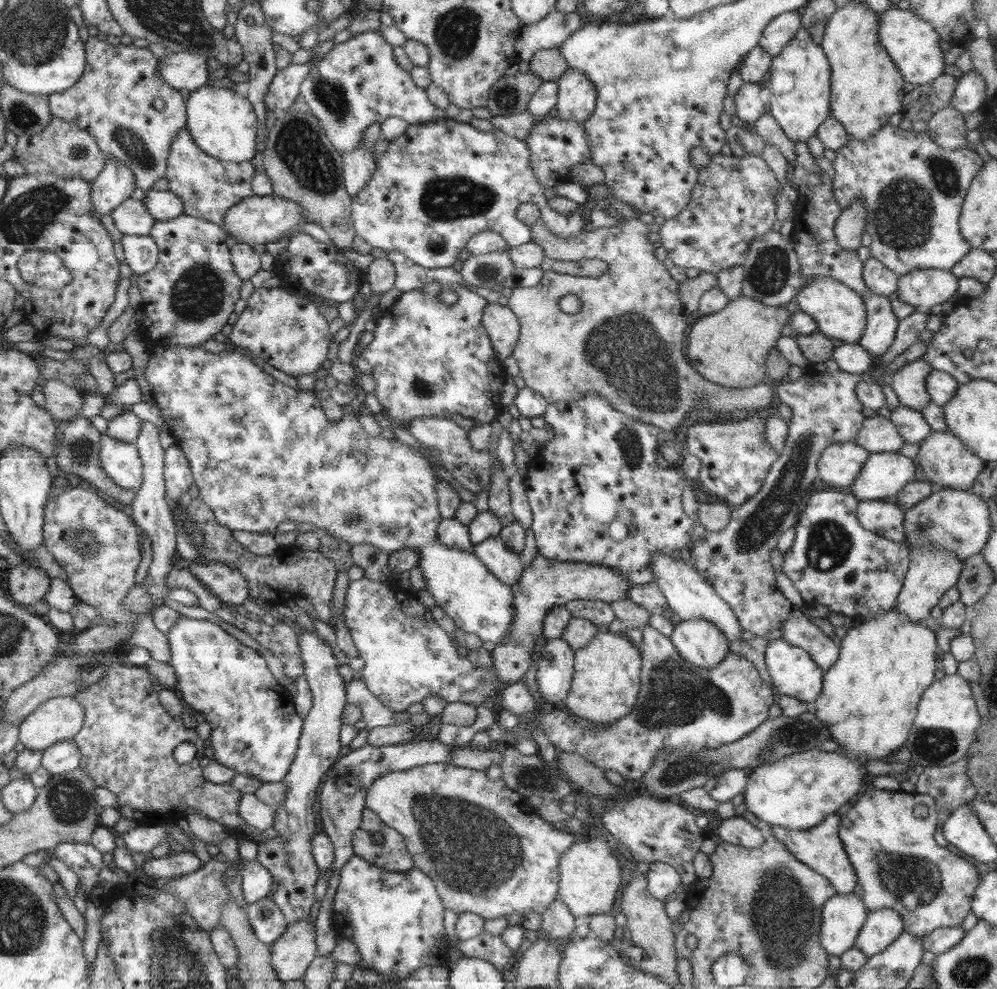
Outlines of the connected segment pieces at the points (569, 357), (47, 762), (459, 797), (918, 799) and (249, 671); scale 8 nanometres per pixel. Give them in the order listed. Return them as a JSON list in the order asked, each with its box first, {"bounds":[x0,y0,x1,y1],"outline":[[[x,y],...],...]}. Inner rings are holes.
[{"bounds":[506,203,774,436],"outline":[[[529,203],[518,206],[518,218],[532,229],[531,242],[542,246],[545,256],[562,262],[600,258],[608,263],[607,272],[599,277],[572,276],[556,271],[545,271],[539,285],[512,288],[506,304],[520,321],[520,334],[511,357],[516,359],[520,367],[519,376],[524,379],[526,387],[540,393],[549,403],[558,402],[560,405],[565,405],[568,401],[577,401],[586,393],[596,391],[602,397],[606,397],[621,413],[648,423],[665,436],[670,436],[671,430],[680,426],[680,416],[682,420],[685,417],[694,416],[690,412],[695,412],[692,408],[698,400],[698,394],[700,394],[700,400],[704,404],[710,404],[710,408],[718,414],[730,412],[736,408],[738,408],[738,415],[748,414],[757,412],[758,408],[764,408],[770,404],[774,392],[766,384],[760,383],[757,386],[738,390],[725,388],[705,380],[690,365],[684,356],[688,322],[679,297],[679,283],[670,275],[664,263],[656,257],[658,245],[652,244],[647,238],[647,234],[653,228],[640,221],[637,216],[630,218],[626,208],[612,204],[608,207],[603,205],[601,208],[607,214],[615,216],[618,224],[580,232],[581,234],[574,239],[562,239],[546,230],[536,205]],[[566,295],[580,298],[582,301],[580,311],[574,314],[557,311],[559,298]]]},{"bounds":[41,740,80,775],"outline":[[[73,740],[60,741],[42,751],[41,765],[52,775],[68,773],[79,768],[80,749]]]},{"bounds":[365,763,577,920],"outline":[[[430,763],[414,766],[406,770],[395,770],[376,777],[370,789],[366,791],[365,806],[373,810],[384,824],[398,831],[404,837],[404,844],[413,858],[413,867],[427,874],[434,883],[436,891],[444,903],[444,907],[458,914],[474,913],[480,915],[484,920],[495,918],[508,918],[513,912],[528,913],[531,910],[541,914],[548,905],[557,898],[558,884],[560,884],[560,856],[568,850],[577,839],[577,836],[566,831],[557,830],[553,824],[545,821],[536,809],[532,807],[523,794],[510,789],[502,778],[491,780],[485,770],[474,770],[448,763]]]},{"bounds":[838,788,980,937],"outline":[[[872,788],[852,802],[852,808],[840,818],[838,834],[852,867],[856,871],[858,884],[853,893],[858,895],[869,911],[894,909],[904,921],[904,931],[924,937],[940,927],[962,925],[970,912],[972,895],[980,884],[980,872],[973,862],[968,862],[959,852],[942,847],[934,841],[937,808],[935,800],[928,794]],[[916,804],[928,806],[928,817],[917,818],[912,813]]]},{"bounds":[168,615,303,784],"outline":[[[181,615],[168,632],[172,652],[170,665],[176,671],[178,682],[173,689],[194,711],[204,716],[212,726],[210,755],[214,760],[232,768],[236,774],[251,774],[262,784],[282,782],[296,756],[303,730],[303,719],[297,714],[287,687],[272,676],[266,660],[258,650],[244,646],[224,628],[208,620],[193,620]]]}]

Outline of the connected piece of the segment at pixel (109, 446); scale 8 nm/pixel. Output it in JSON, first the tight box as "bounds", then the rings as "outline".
{"bounds":[100,433,143,489],"outline":[[[108,433],[100,437],[100,462],[103,471],[124,489],[140,488],[143,462],[135,443],[114,439]]]}

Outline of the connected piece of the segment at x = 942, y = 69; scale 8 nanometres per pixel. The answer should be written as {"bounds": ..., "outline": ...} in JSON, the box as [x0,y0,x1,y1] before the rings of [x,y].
{"bounds":[878,6,950,85],"outline":[[[897,6],[880,14],[880,28],[878,28],[880,44],[888,51],[905,82],[920,85],[936,80],[940,75],[950,70],[944,63],[944,52],[940,48],[940,37],[931,23],[926,22],[911,10],[899,9]]]}

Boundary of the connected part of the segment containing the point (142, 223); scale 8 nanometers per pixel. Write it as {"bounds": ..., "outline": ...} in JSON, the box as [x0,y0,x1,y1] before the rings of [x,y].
{"bounds":[110,198,156,236],"outline":[[[127,198],[117,206],[110,215],[116,228],[124,235],[147,236],[150,235],[156,219],[148,213],[142,199]]]}

